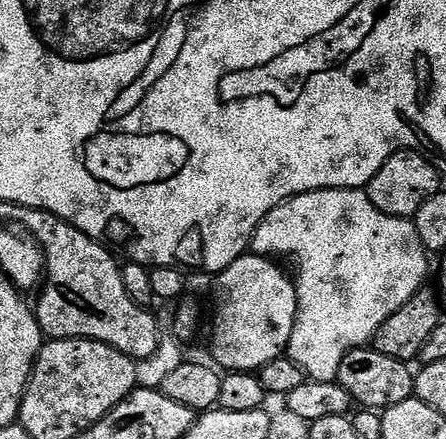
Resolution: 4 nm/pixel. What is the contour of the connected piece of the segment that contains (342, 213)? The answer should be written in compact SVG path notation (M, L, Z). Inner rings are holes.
M311 190L286 200L278 208L271 210L262 220L262 224L258 224L252 237L250 250L251 253L271 256L276 260L292 258L293 264L296 265L296 274L294 273L296 319L294 320L294 332L290 332L290 344L286 354L314 382L336 381L338 368L342 368L342 360L346 360L348 353L351 350L367 347L375 339L378 328L382 324L386 324L386 320L390 320L390 316L394 316L394 312L398 312L398 308L402 308L402 304L406 304L406 300L410 300L410 296L414 296L425 285L424 277L428 274L428 261L430 261L423 244L418 240L415 225L407 218L395 218L386 216L386 212L378 212L378 208L374 208L374 204L368 199L364 190Z

